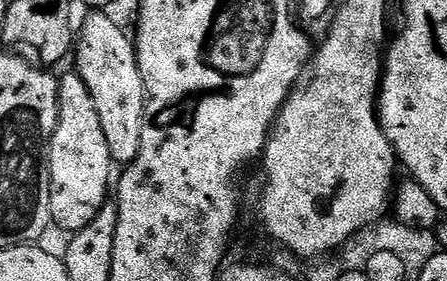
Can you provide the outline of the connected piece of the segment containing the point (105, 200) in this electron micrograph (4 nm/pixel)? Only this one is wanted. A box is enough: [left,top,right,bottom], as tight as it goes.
[48,71,114,235]

